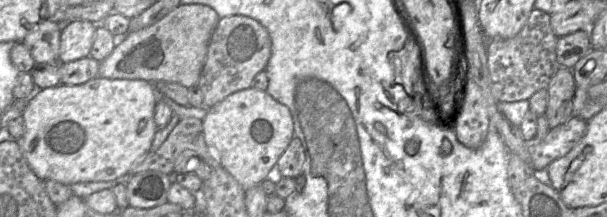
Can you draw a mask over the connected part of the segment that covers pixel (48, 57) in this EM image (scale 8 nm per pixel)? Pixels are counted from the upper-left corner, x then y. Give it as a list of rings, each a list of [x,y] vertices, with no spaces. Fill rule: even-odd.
[[[45,20],[25,36],[22,43],[28,48],[36,64],[58,62],[61,32],[60,23]]]

